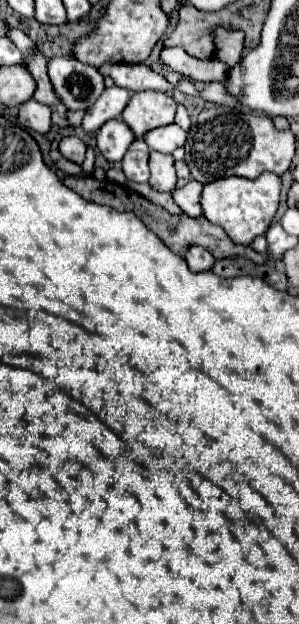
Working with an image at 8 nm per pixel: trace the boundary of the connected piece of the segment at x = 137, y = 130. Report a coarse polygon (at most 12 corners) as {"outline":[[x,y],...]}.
{"outline":[[145,90],[131,96],[123,122],[135,138],[171,124],[177,102]]}

